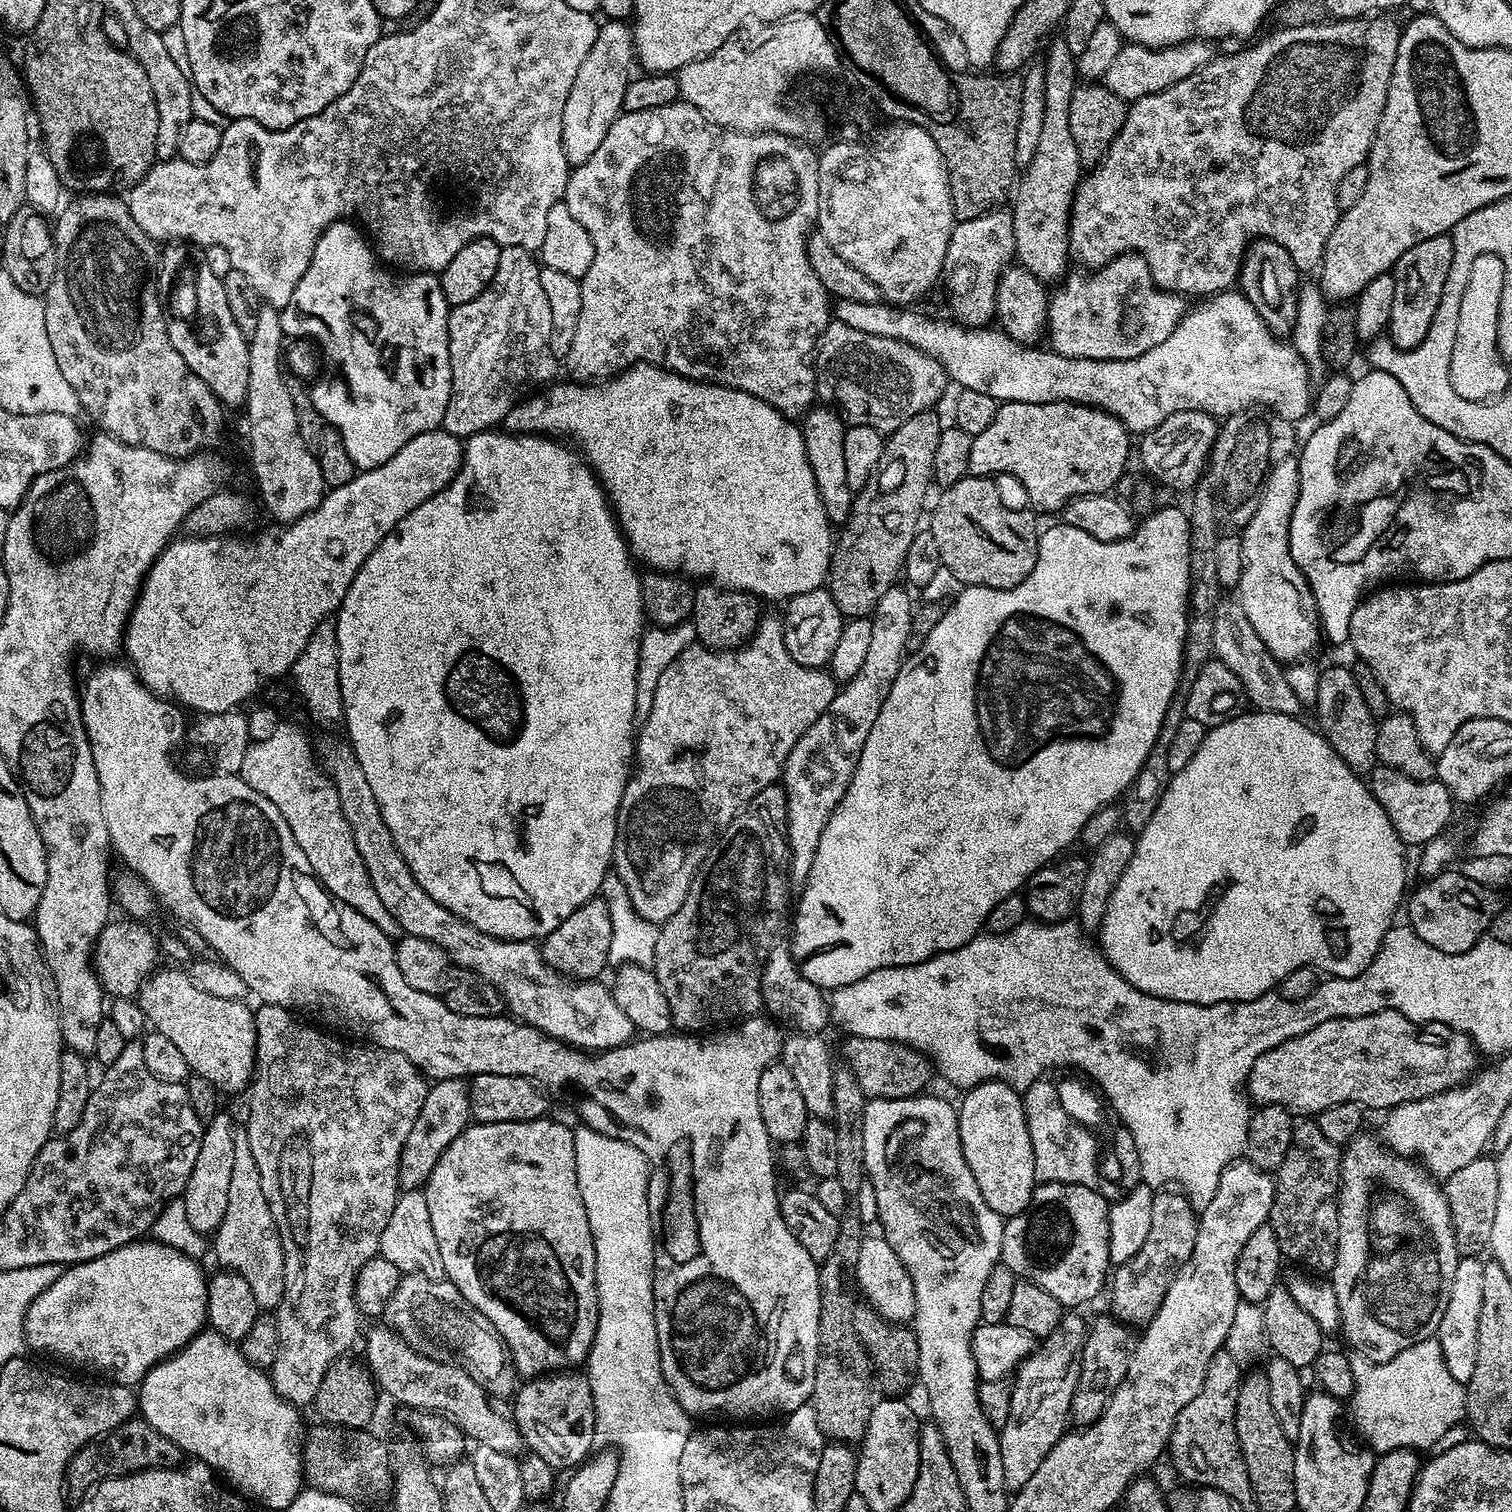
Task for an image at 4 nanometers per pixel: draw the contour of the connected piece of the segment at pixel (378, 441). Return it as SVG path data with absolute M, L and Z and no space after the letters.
M338 220L318 238L318 242L314 246L314 254L310 258L310 266L306 266L306 274L302 274L298 286L294 286L294 294L290 294L290 302L285 308L279 309L280 321L285 337L309 336L317 345L328 348L331 360L330 370L333 371L332 382L319 384L319 387L311 387L310 404L323 418L325 425L336 428L338 434L342 434L346 454L350 454L357 469L377 468L382 466L382 462L390 462L390 458L394 458L394 454L398 450L402 450L402 446L406 446L406 442L410 442L410 438L414 438L418 434L435 432L443 425L446 406L450 402L452 393L452 371L450 370L450 350L448 349L449 311L450 305L440 285L439 275L431 272L397 274L395 271L389 270L378 259L375 251L370 247L369 241L365 239L361 229L355 223Z

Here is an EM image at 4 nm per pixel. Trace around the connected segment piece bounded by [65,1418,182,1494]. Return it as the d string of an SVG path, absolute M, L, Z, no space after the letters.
M133 1418L117 1426L107 1436L81 1447L68 1464L65 1481L71 1491L82 1494L91 1491L101 1480L155 1468L174 1468L181 1463L180 1459L180 1447L170 1442L166 1434L154 1430L154 1426L147 1424L143 1418Z

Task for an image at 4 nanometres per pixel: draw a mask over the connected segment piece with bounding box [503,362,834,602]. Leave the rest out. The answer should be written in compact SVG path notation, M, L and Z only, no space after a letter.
M643 362L617 372L615 376L603 382L560 383L553 383L521 400L510 410L510 414L504 419L503 427L513 434L539 434L567 438L571 441L603 484L612 511L620 525L620 531L628 542L629 553L637 561L640 559L642 563L648 564L644 566L658 572L683 574L688 578L697 576L697 581L700 582L711 582L733 592L749 592L751 596L764 602L767 600L787 602L798 594L806 594L815 588L825 587L828 570L832 566L834 528L828 523L828 515L822 506L818 482L814 482L814 470L810 468L806 456L806 442L799 423L783 416L774 406L762 402L762 398L754 398L754 394L746 394L737 388L709 384L702 380L687 380L684 376Z

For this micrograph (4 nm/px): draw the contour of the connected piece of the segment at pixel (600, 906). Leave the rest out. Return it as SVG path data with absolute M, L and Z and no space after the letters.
M603 898L588 900L570 918L566 918L549 936L543 937L539 945L544 961L556 972L574 980L594 980L603 977L604 968L609 967L608 955L612 941L610 910Z

